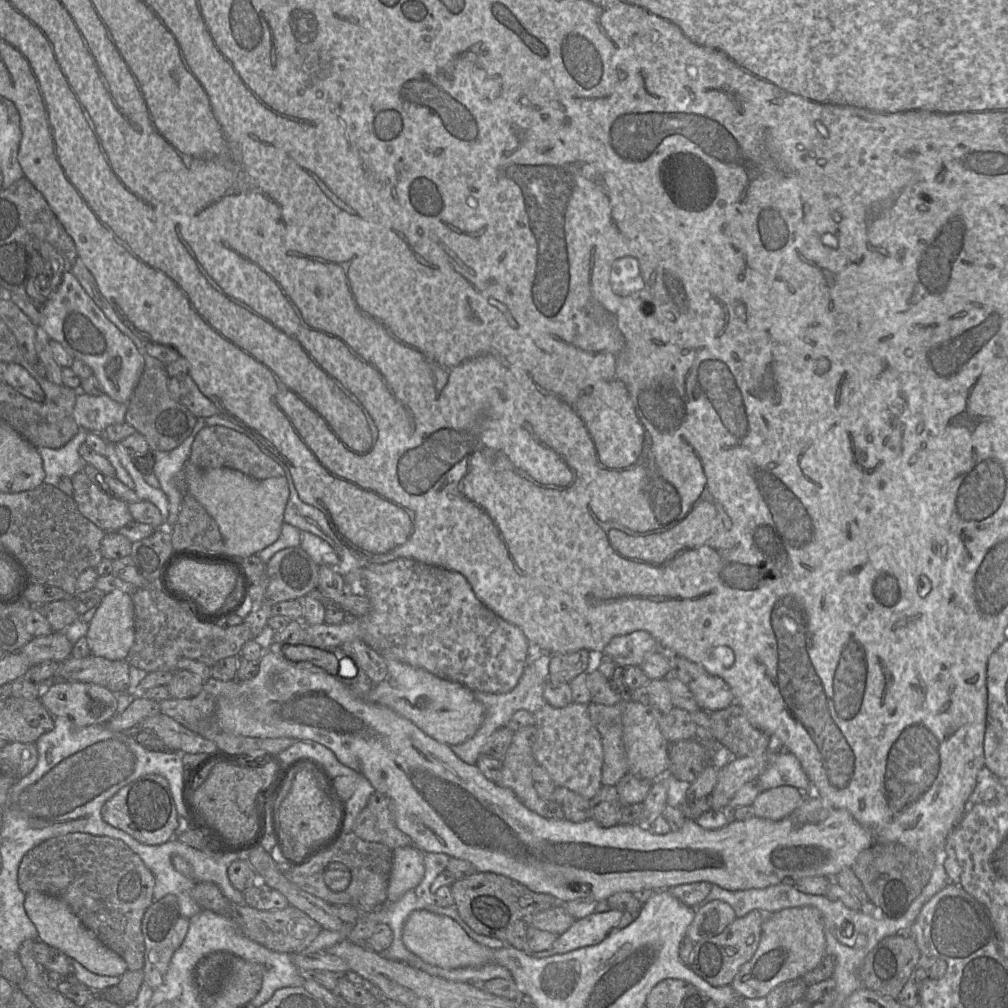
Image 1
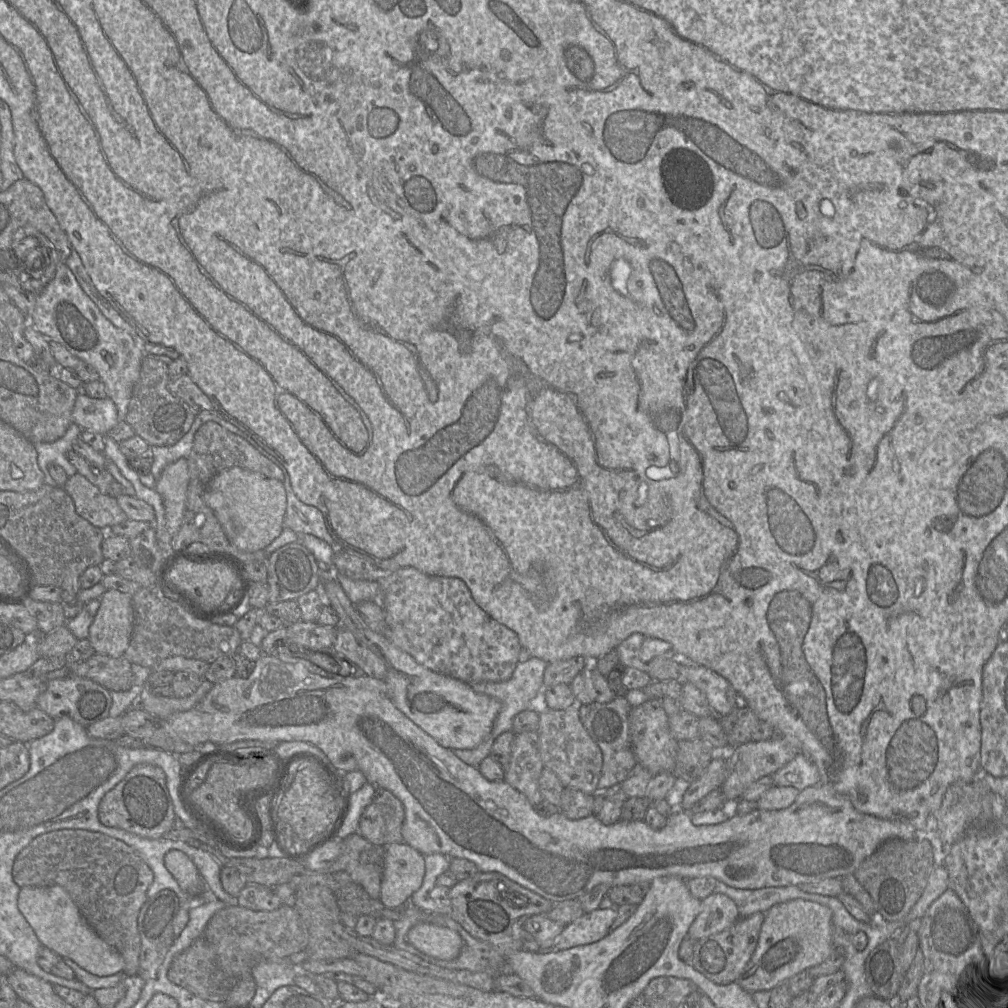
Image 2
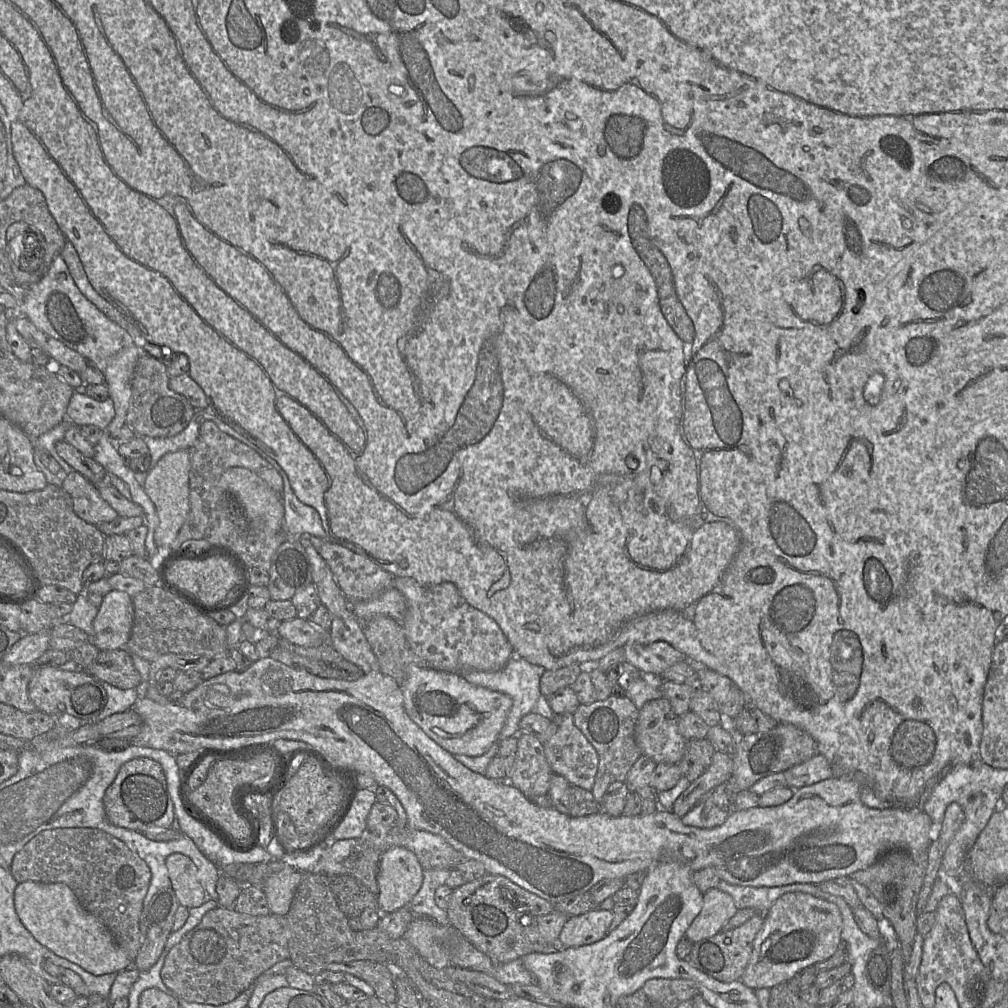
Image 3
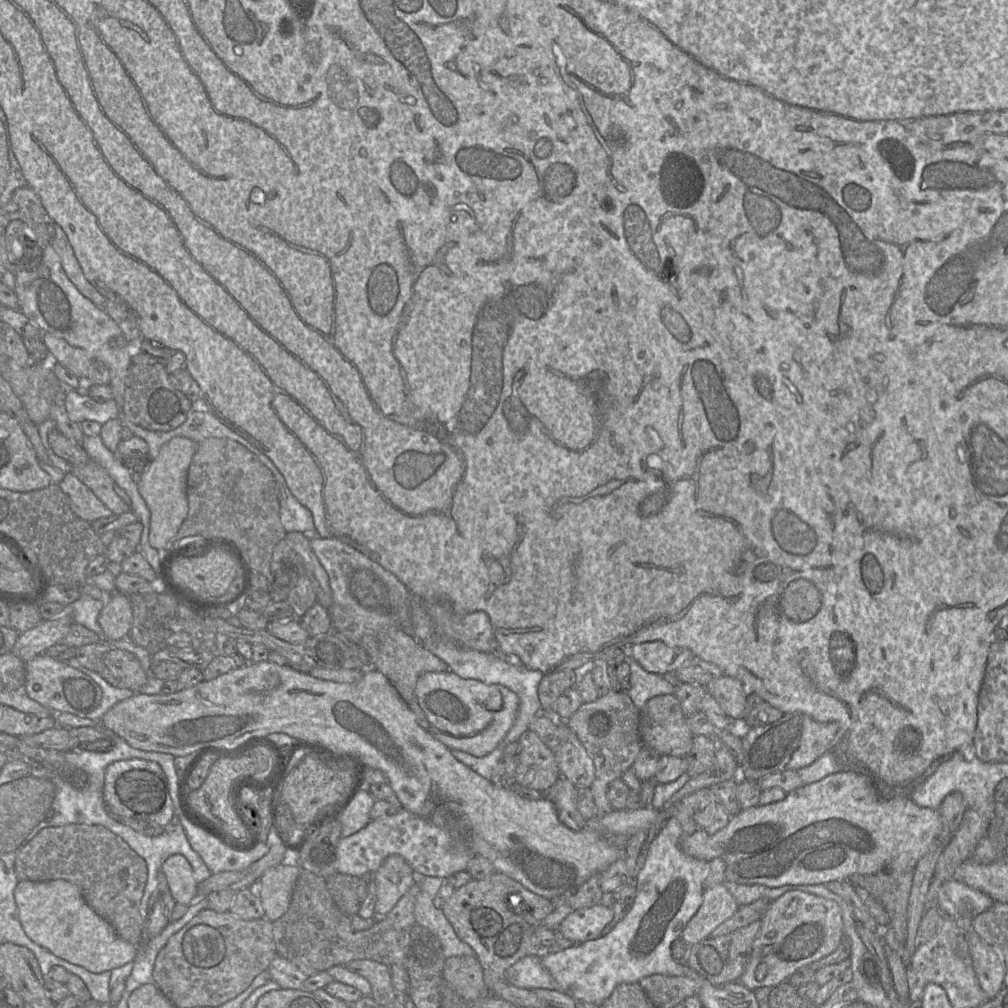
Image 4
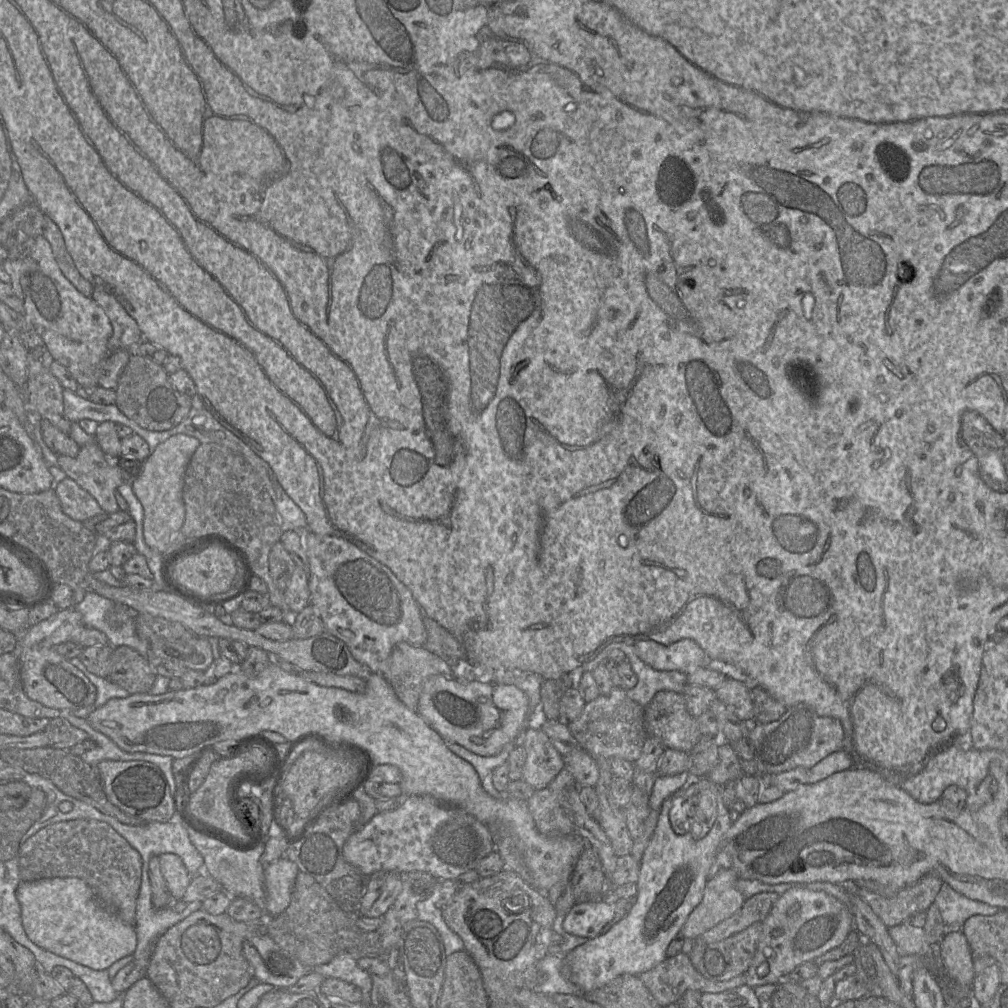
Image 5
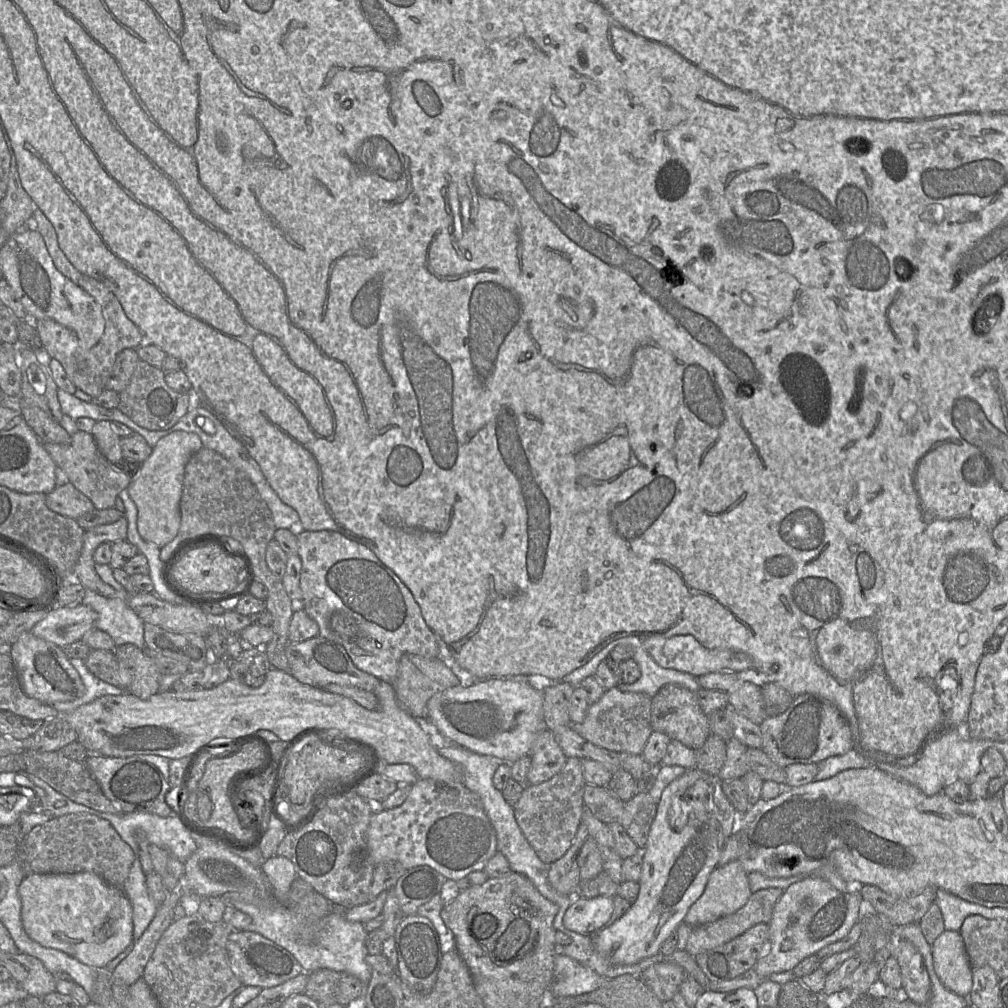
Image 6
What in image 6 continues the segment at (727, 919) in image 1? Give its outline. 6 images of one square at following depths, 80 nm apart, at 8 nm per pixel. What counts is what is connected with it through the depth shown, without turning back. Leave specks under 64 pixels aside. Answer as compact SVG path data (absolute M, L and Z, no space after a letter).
M738 860L716 867L704 892L689 908L684 922L697 927L738 911L752 894L747 876Z

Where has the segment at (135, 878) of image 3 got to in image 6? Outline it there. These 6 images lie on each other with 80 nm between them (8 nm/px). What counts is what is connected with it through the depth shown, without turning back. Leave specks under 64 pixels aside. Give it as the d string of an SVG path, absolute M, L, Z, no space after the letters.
M69 813L34 827L23 845L24 877L34 873L93 872L123 890L135 860L131 847L109 821L88 813Z

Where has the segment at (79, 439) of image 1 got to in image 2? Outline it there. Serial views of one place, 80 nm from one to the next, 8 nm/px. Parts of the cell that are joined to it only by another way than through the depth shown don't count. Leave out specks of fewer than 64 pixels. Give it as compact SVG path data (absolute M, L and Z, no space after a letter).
M73 423L69 426L66 433L54 442L49 443L33 443L37 451L37 461L39 468L44 474L44 481L47 485L57 486L56 481L51 477L48 471L50 463L60 465L68 477L77 473L77 469L67 458L69 451L73 450L73 442L81 437L82 428Z

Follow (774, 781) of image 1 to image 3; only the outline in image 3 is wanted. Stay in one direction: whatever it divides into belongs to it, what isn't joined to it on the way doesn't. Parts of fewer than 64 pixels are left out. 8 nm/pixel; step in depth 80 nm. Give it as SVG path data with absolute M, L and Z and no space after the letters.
M821 754L812 756L808 760L785 770L783 773L787 786L792 789L809 786L833 777L829 762Z

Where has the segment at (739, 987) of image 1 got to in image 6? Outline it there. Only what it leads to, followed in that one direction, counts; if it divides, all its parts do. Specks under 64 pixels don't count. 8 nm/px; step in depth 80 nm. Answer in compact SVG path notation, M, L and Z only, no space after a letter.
M815 877L791 884L774 907L768 923L769 945L763 948L752 968L762 979L768 979L773 973L792 971L804 958L845 937L864 915L866 905L859 887L852 886L852 891L841 892L829 882Z

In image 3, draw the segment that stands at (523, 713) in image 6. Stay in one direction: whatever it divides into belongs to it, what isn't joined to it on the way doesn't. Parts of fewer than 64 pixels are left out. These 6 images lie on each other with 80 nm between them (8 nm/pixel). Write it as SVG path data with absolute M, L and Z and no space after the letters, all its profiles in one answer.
M415 664L407 667L407 677L401 690L404 706L409 717L438 745L454 754L470 757L486 753L503 728L513 700L506 694L493 691L467 682L459 673L448 673L432 668L421 668Z

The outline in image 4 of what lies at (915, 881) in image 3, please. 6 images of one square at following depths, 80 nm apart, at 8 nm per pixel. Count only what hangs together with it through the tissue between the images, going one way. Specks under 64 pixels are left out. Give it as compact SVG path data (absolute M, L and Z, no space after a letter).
M914 870L902 872L881 871L870 875L854 874L848 878L853 886L866 889L882 904L890 919L889 927L894 930L896 939L901 944L904 943L907 937L907 912L913 877Z

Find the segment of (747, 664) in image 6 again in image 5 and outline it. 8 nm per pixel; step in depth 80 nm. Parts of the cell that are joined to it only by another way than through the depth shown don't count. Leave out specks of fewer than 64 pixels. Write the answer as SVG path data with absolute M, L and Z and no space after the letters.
M689 638L669 645L645 639L635 642L634 647L639 658L656 670L676 670L687 674L709 665L709 659L704 650Z

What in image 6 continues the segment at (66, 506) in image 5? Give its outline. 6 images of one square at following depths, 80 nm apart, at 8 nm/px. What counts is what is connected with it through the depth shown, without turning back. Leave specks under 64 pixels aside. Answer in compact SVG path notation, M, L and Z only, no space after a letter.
M70 482L56 486L54 490L47 493L46 505L55 513L75 520L96 509L91 500Z

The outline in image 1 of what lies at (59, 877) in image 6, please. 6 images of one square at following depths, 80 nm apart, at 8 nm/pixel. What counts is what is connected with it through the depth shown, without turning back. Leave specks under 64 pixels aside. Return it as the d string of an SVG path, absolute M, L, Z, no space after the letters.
M32 891L26 894L24 908L36 927L38 940L60 950L90 972L100 976L121 977L127 971L126 962L116 952L106 947L91 930L86 928L62 899Z

